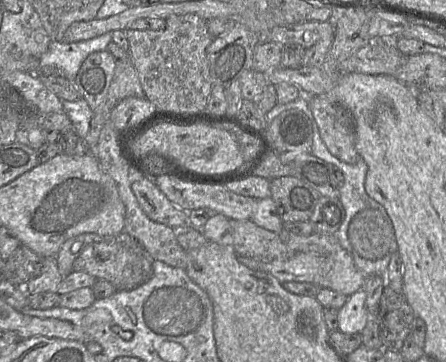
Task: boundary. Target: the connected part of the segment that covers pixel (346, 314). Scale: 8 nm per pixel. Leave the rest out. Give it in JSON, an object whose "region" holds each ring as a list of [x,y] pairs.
{"region":[[[360,289],[350,295],[338,312],[338,330],[346,334],[361,333],[370,316],[366,309],[366,293]]]}

